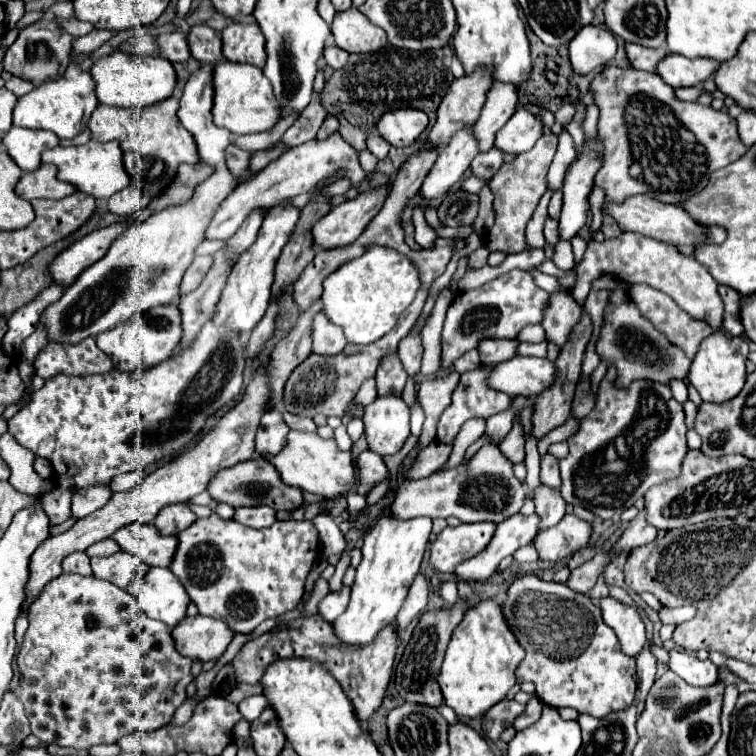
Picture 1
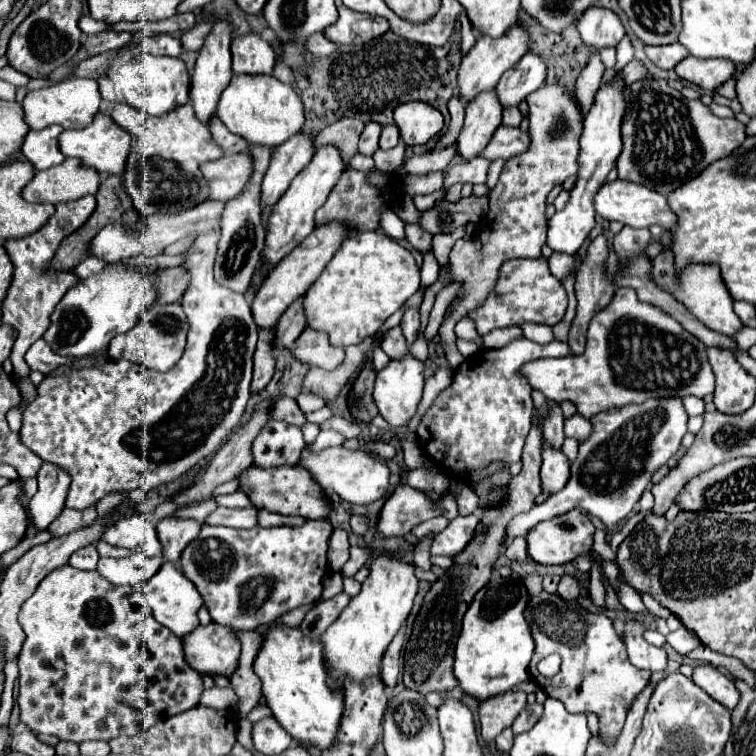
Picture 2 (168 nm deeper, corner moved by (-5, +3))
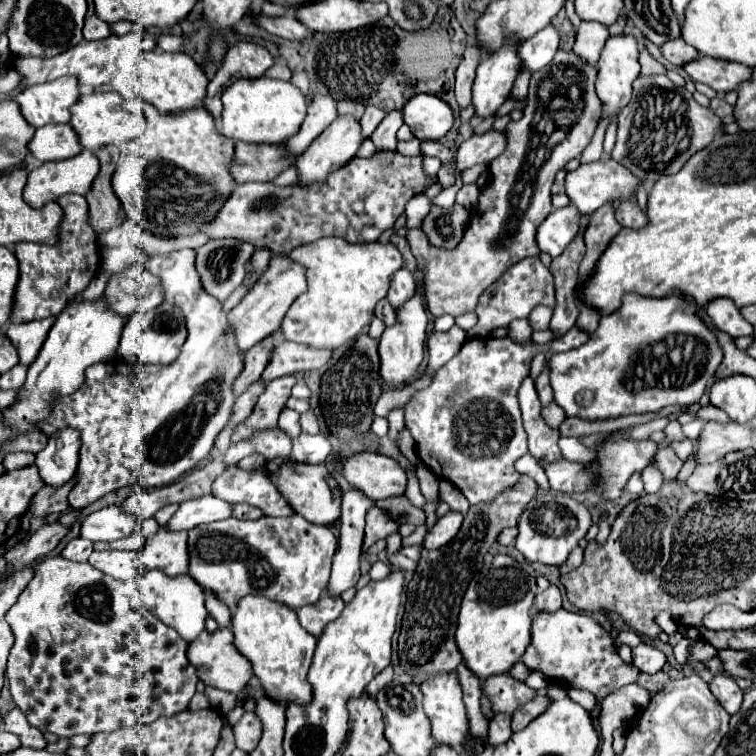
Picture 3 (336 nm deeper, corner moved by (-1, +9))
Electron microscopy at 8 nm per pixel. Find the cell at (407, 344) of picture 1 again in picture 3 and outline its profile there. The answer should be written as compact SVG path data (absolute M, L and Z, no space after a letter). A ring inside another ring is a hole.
M403 267L397 273L393 273L387 299L397 309L403 301L407 301L407 297L411 297L411 293L413 293L413 273Z

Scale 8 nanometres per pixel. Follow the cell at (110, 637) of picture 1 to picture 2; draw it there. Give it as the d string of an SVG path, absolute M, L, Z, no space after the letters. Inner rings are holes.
M63 565L63 567L59 567L59 569L55 569L55 571L51 571L51 573L49 573L49 575L47 575L47 577L45 577L45 579L43 579L43 581L41 581L41 583L39 583L39 587L37 587L37 591L35 591L35 593L33 593L33 595L31 595L31 597L29 597L29 599L27 599L27 601L25 601L25 603L23 603L23 607L21 607L21 613L19 613L19 621L21 621L21 625L23 625L23 631L25 631L25 635L27 635L27 639L25 639L25 643L23 643L23 649L21 649L21 655L19 655L19 699L17 699L17 703L19 703L19 707L21 707L21 721L23 721L23 723L25 723L25 725L27 725L27 727L29 727L29 729L31 729L31 731L35 731L35 733L45 733L45 735L55 735L55 737L59 737L59 741L73 741L73 743L83 743L83 741L91 741L91 739L105 739L105 741L109 741L109 739L111 739L111 737L113 737L113 735L115 735L115 733L113 733L113 731L117 731L117 735L119 735L119 733L122 733L122 734L124 734L124 735L127 735L127 736L134 736L134 735L136 735L136 734L137 734L137 730L146 730L146 731L147 731L147 730L149 730L149 729L150 729L150 728L151 728L151 727L153 727L153 725L155 725L155 724L157 724L157 723L158 723L158 722L160 722L160 721L161 721L161 720L163 720L163 719L165 719L165 718L169 718L169 715L173 715L173 713L175 713L175 711L187 711L187 709L191 709L191 707L195 707L195 705L197 705L197 703L199 703L199 697L201 697L201 691L203 691L203 681L201 681L201 675L199 675L199 673L197 673L197 671L195 671L195 669L191 669L191 667L189 667L189 665L187 665L187 663L185 663L185 657L183 657L183 647L181 647L181 639L179 639L179 637L177 637L177 635L173 635L173 633L171 633L171 631L167 631L167 627L163 627L163 625L161 625L161 623L157 623L157 621L155 621L155 617L153 617L153 615L151 615L151 607L147 607L147 603L145 603L145 599L143 599L143 595L141 595L141 593L139 593L139 591L135 591L135 589L133 589L133 587L129 587L129 585L123 585L123 587L119 587L119 585L113 585L113 583L109 583L109 581L107 581L107 579L103 579L103 577L101 577L101 575L99 575L99 573L97 573L97 571L77 571L77 569L73 569L73 567L71 567L71 565ZM147 665L149 665L149 667L151 667L151 665L153 665L153 669L149 669L149 667L147 667ZM139 667L143 667L143 669L139 669ZM137 669L139 669L139 671L137 671ZM141 683L143 683L143 687L145 687L145 689L139 689L139 685L141 685ZM179 691L183 691L183 693L185 693L185 695L183 695L183 697L185 697L185 701L181 701L181 695L179 695ZM169 695L171 695L171 697L169 697ZM173 697L175 697L175 699L173 699ZM171 701L175 701L175 707L171 707ZM115 707L117 707L117 709L115 709ZM139 707L143 707L143 708L142 708L142 711L141 711L141 712L140 712L140 713L139 713L139 711L137 711L137 709L139 709ZM111 709L115 709L115 711L111 711ZM111 713L113 713L113 715L111 715ZM109 721L117 721L117 729L113 729L113 731L111 731L111 727L107 727L107 725L109 725Z

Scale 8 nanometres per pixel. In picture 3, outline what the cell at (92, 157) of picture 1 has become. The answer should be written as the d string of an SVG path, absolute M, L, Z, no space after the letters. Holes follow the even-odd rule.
M85 93L79 97L79 101L71 107L71 127L75 129L75 133L79 135L79 141L85 149L99 149L103 145L123 145L127 143L129 139L133 139L135 135L143 133L145 129L145 115L141 109L133 113L125 111L121 107L123 103L123 97L119 93Z

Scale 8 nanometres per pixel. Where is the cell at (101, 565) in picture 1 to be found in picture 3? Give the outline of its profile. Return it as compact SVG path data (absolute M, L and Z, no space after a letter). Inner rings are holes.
M93 551L89 557L89 563L95 569L121 581L131 579L131 575L137 571L135 561L137 561L135 551Z

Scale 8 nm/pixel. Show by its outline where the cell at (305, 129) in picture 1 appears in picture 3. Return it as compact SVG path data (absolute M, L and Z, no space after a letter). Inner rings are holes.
M235 239L209 241L195 249L195 269L207 293L225 301L245 279L245 261L253 255L253 247Z

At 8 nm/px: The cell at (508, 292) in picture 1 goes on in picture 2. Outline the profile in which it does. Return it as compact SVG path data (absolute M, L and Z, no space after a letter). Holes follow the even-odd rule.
M511 259L505 261L499 269L499 277L487 299L473 311L467 313L471 321L475 321L475 327L479 335L487 335L493 329L499 327L513 327L523 325L525 321L533 323L545 323L545 325L557 325L567 309L567 293L557 277L549 271L547 259Z

